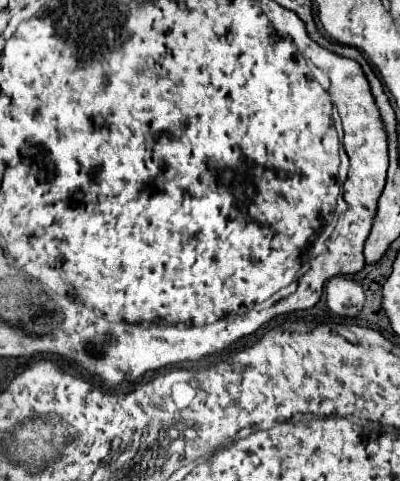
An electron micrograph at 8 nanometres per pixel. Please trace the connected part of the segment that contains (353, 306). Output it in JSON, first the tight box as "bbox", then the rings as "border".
{"bbox":[327,276,365,316],"border":[[[333,276],[327,282],[327,306],[339,316],[357,316],[365,304],[359,282],[347,276]]]}

